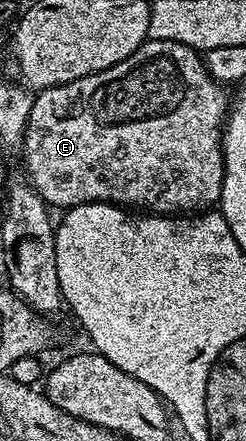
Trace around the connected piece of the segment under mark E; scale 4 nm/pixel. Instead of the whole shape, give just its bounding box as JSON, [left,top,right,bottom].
[22,38,230,216]

